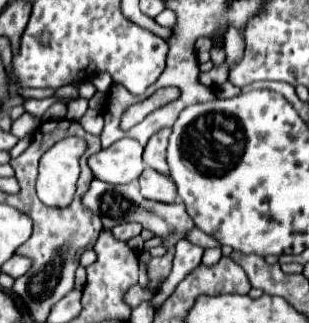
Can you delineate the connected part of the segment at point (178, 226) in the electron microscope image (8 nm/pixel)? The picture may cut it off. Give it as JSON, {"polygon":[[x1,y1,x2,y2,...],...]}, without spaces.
{"polygon":[[92,180,88,192,84,194,84,206,96,214,104,228,112,228,120,222,140,222,144,228,152,230,156,236,164,238,164,246,172,248,174,242,182,240,184,234,194,228,192,218,188,216,188,212,184,210,184,202,176,200,172,204,164,204,164,202,154,202,154,200,146,200,142,198,142,194,136,190,136,184,122,184,122,186,114,186,102,180]]}

